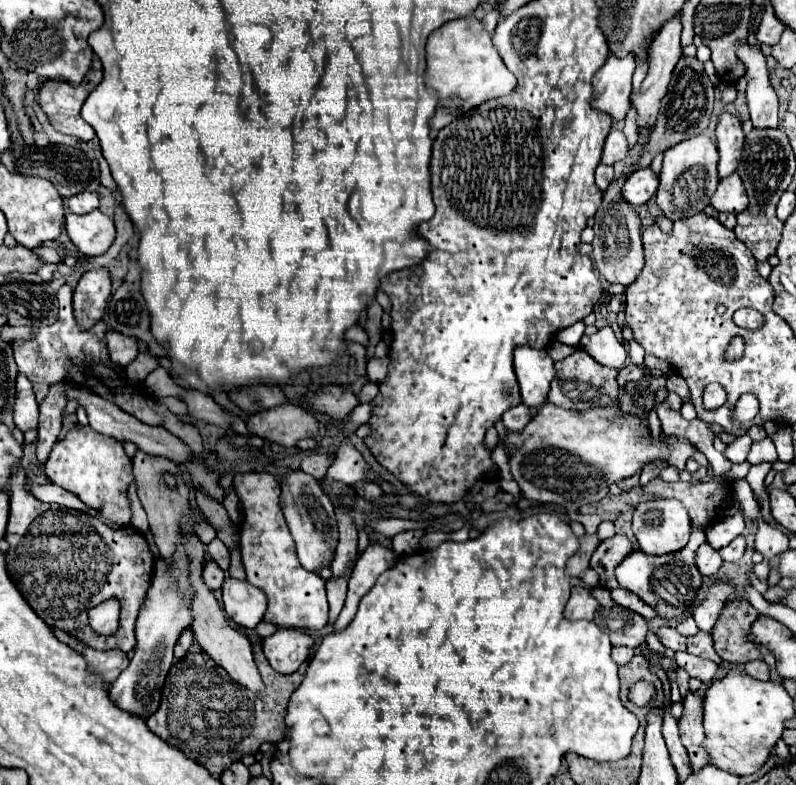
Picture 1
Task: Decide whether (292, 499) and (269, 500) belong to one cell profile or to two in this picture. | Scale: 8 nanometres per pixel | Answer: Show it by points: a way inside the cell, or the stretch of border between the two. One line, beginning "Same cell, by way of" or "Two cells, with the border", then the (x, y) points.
Two cells, with the border (279, 481), (282, 489), (280, 504), (296, 545), (299, 563), (308, 572), (319, 574)

